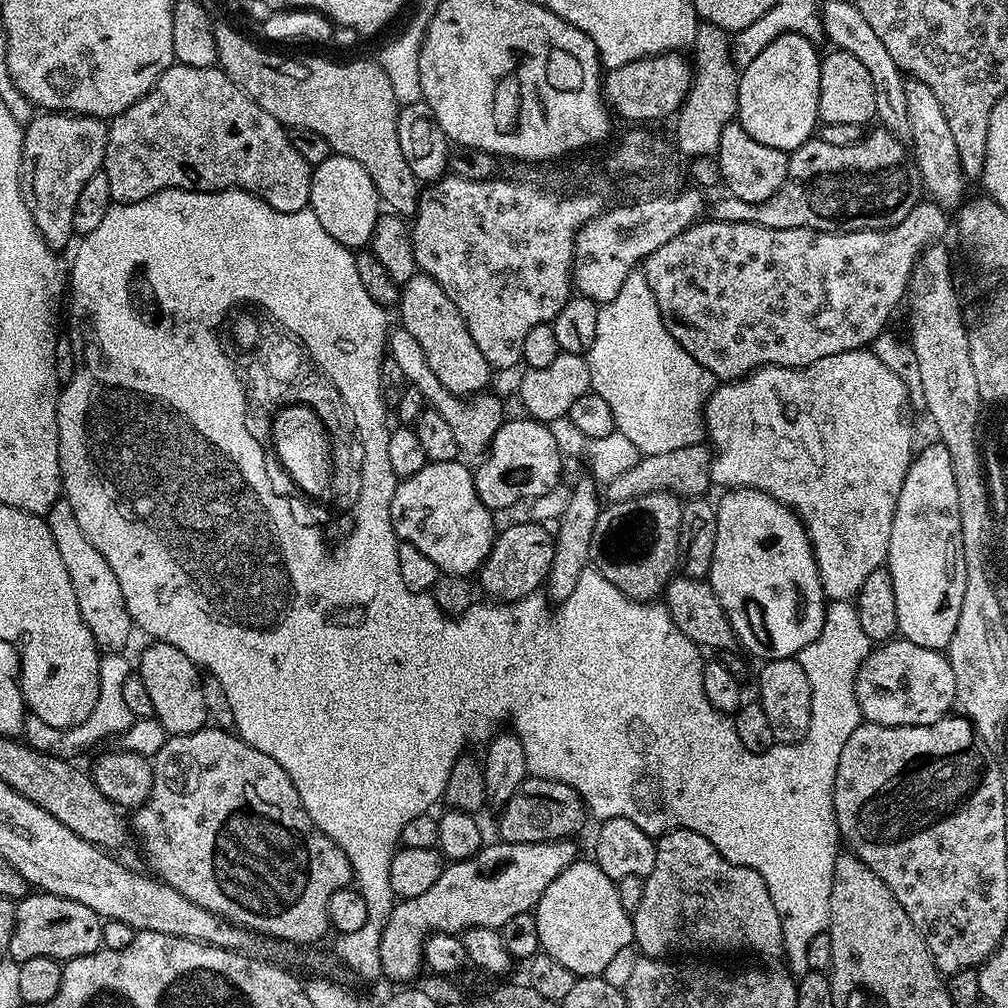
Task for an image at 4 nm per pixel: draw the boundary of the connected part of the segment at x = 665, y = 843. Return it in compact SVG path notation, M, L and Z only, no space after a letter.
M675 828L673 832L666 832L656 840L654 870L650 870L650 874L644 877L642 902L638 902L638 910L634 910L630 915L632 918L632 938L635 947L640 947L644 951L641 953L648 958L668 958L673 955L671 952L757 952L760 956L777 955L779 957L784 947L782 922L778 918L778 910L774 910L774 902L770 898L770 890L766 886L762 874L722 858L722 854L718 854L716 847L702 834L698 834L694 830L686 830L685 828Z

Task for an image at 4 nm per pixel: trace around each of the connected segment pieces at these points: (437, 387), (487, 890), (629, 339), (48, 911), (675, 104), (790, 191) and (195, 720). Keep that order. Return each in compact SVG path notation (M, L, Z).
M402 326L389 331L388 354L401 367L405 381L411 387L416 388L422 394L425 403L449 423L450 430L453 431L455 441L458 442L461 451L466 454L468 452L481 455L492 443L494 434L503 424L503 401L490 395L490 392L479 393L471 397L471 400L463 400L454 395L442 385L442 382L438 381L438 376L429 368L425 352L418 344L418 340Z
M571 839L547 840L533 844L495 843L489 843L481 848L480 852L471 856L469 860L451 861L442 870L438 882L430 886L430 890L418 894L418 898L400 900L393 907L390 918L382 930L380 942L380 970L385 977L404 980L400 982L415 981L412 979L419 974L424 964L424 941L434 932L461 934L472 927L490 927L498 930L515 915L532 912L542 894L546 894L546 886L550 886L550 882L554 882L554 878L558 878L562 870L569 868L578 859L578 852Z
M637 270L622 282L622 290L614 294L608 304L599 305L598 326L594 326L594 342L586 354L590 366L591 391L602 394L604 401L614 413L616 431L634 442L637 453L648 455L665 454L682 450L705 439L704 404L717 387L718 381L696 361L686 354L682 346L666 330L654 292L646 282L643 271Z
M37 891L23 897L16 904L14 934L10 934L8 956L16 962L30 958L54 958L67 962L75 956L99 952L102 947L101 938L102 917L90 910L90 906L82 906L82 902L74 902L70 898Z
M661 52L658 56L647 56L634 62L626 62L626 66L607 69L602 80L602 95L611 111L624 120L632 122L648 122L644 120L664 120L667 116L675 117L684 104L688 92L692 88L694 68L687 55L680 52Z
M883 126L873 127L872 130L869 136L868 133L861 135L858 142L842 146L830 146L830 142L822 142L819 138L808 140L789 155L786 182L782 182L780 189L770 198L766 198L766 202L751 204L742 202L742 198L737 196L724 194L721 200L716 200L713 204L711 201L711 219L722 222L752 222L767 228L809 228L819 232L861 232L898 226L902 218L906 218L906 214L910 214L910 210L921 203L920 174L905 141L887 132Z
M161 640L148 642L144 653L140 656L140 664L138 660L138 675L146 685L146 691L150 693L151 700L154 701L155 717L160 720L168 736L190 734L205 727L208 711L206 710L206 702L202 702L202 686L200 685L202 672L194 661L186 658L186 654L182 654L182 650L178 650L178 646L170 646Z

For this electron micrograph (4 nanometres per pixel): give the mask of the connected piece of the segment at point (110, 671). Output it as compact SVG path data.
M110 652L100 657L98 674L100 675L100 685L98 686L98 702L94 702L94 710L90 710L89 716L78 722L78 726L69 728L59 728L49 726L47 722L42 722L42 718L29 715L24 721L23 739L29 748L36 752L45 752L51 756L57 756L63 760L76 758L79 752L84 752L87 748L95 746L99 740L119 738L126 730L130 730L134 718L130 714L129 708L122 695L122 686L126 678L133 675L134 664L127 660L127 655L119 652Z

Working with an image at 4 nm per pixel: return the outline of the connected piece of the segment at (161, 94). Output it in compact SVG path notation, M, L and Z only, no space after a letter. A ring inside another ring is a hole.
M173 62L142 99L122 114L111 117L102 171L117 204L147 200L167 188L184 188L188 192L239 190L254 194L279 212L297 212L309 207L312 168L294 150L289 133L218 66L207 68Z

